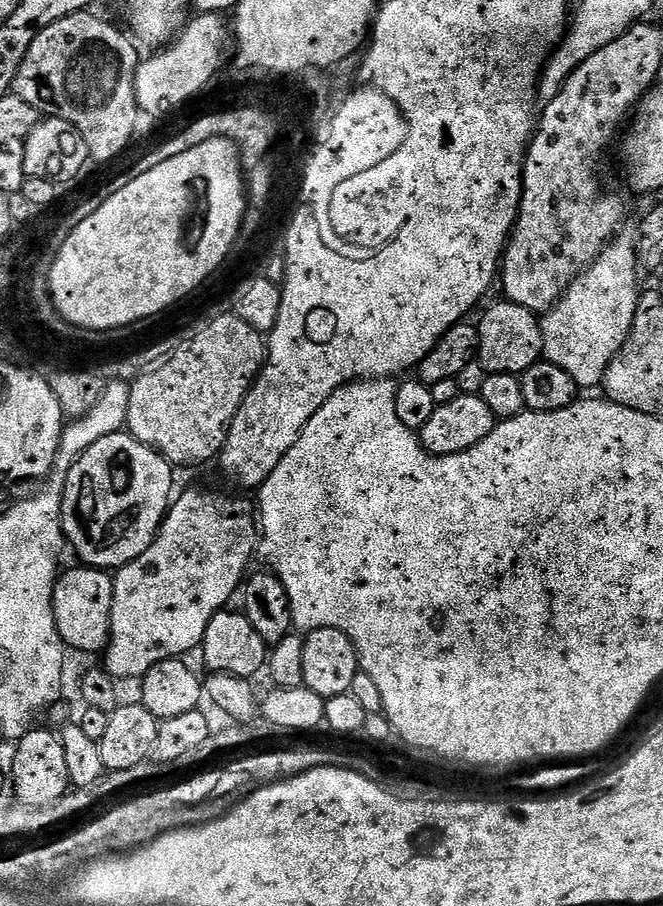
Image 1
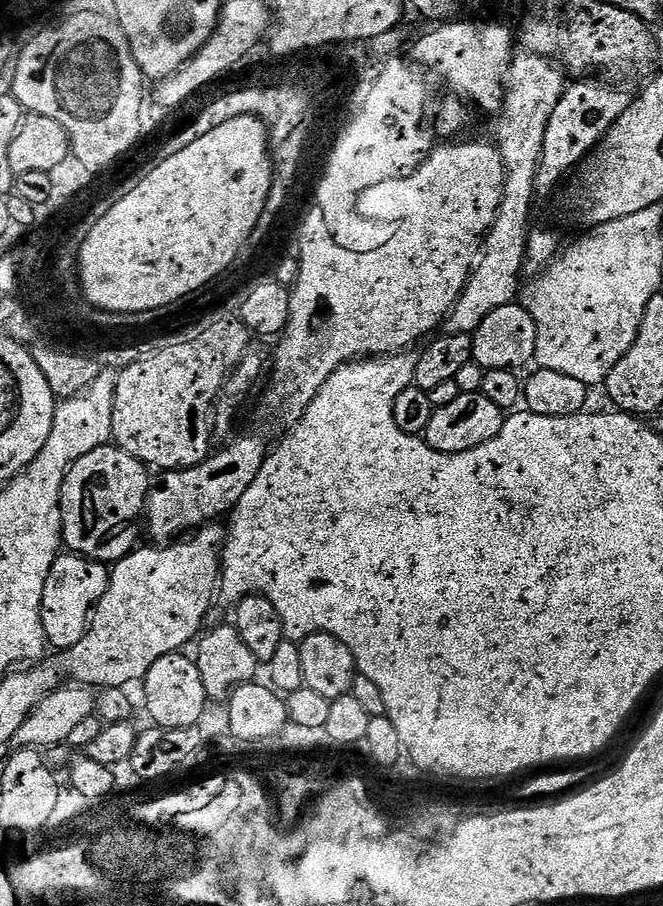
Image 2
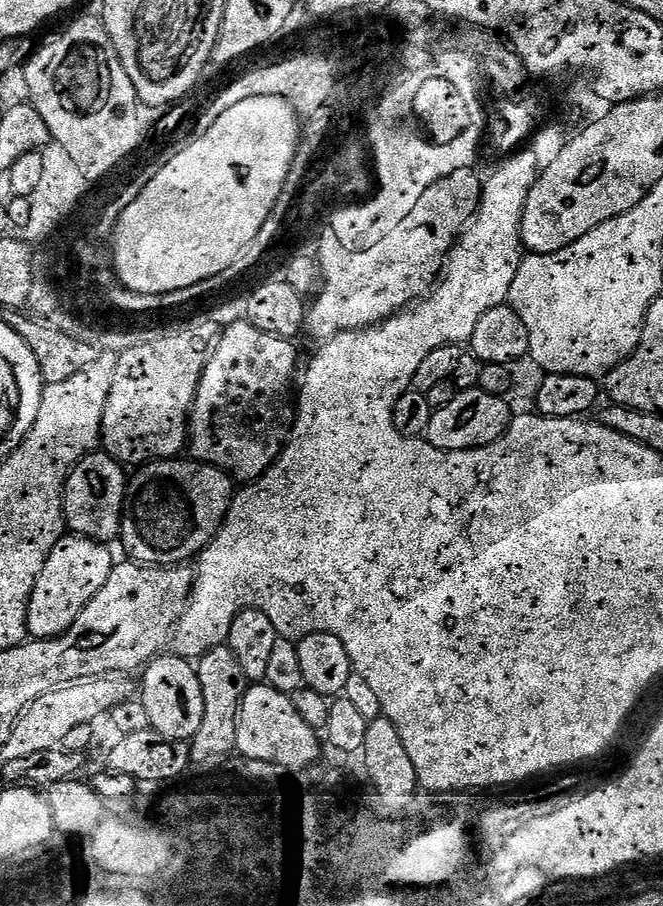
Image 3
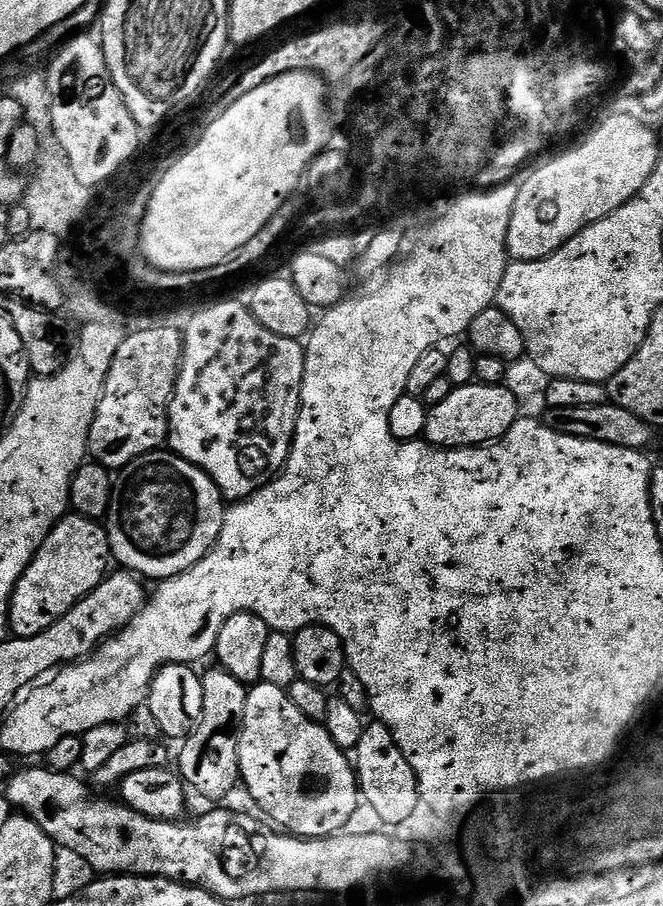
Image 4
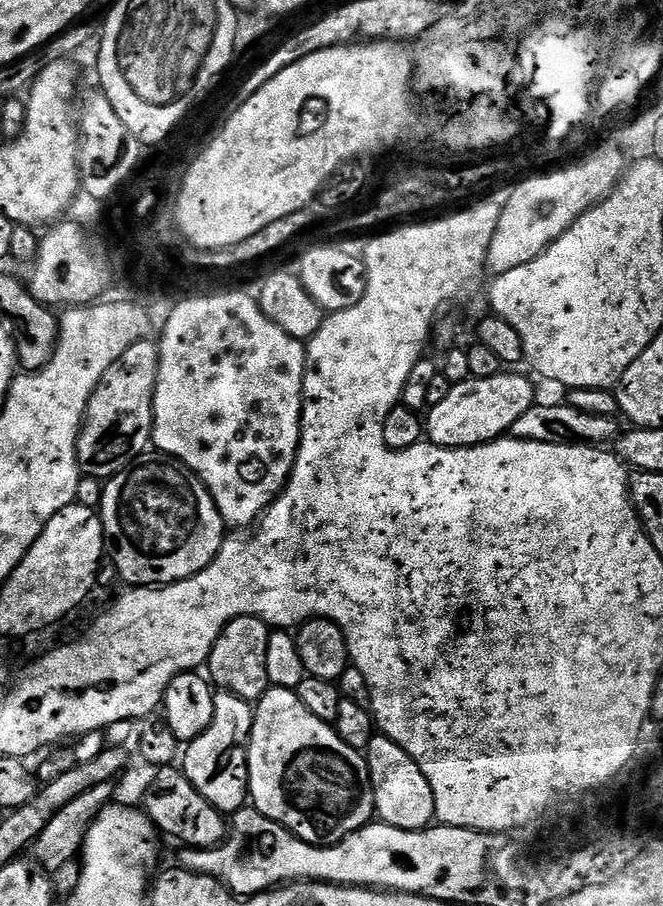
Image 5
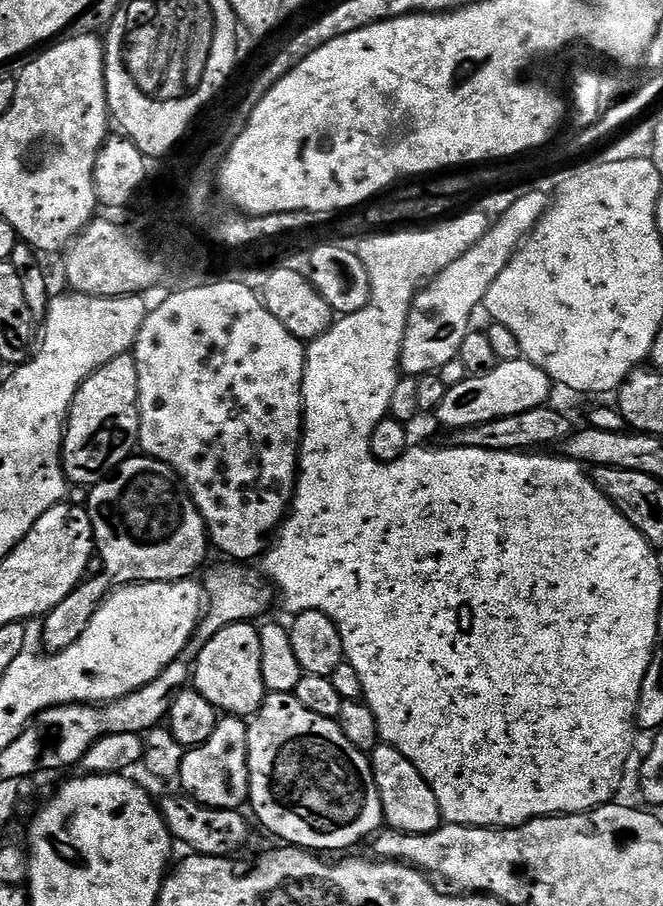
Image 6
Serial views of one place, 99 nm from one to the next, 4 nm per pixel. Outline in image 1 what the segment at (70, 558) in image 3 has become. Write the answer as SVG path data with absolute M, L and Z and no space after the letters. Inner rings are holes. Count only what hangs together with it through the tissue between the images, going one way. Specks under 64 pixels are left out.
M79 566L69 572L61 571L56 577L56 585L52 591L52 609L54 622L58 626L58 634L64 639L69 649L77 648L80 652L103 653L108 646L110 634L110 614L112 613L112 599L114 598L113 577L105 569Z

